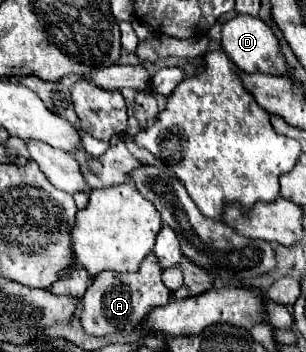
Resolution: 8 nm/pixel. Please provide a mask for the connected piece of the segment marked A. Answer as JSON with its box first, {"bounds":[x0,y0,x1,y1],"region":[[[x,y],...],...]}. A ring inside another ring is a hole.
{"bounds":[78,254,170,336],"region":[[[154,254],[146,256],[138,272],[100,272],[82,298],[78,318],[84,330],[92,336],[108,336],[114,332],[132,332],[142,318],[156,306],[164,306],[170,300],[170,290],[160,280],[162,268]]]}

